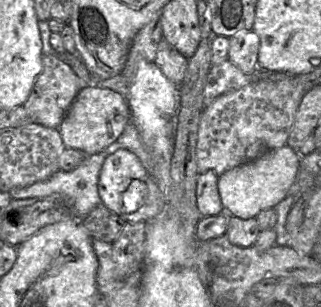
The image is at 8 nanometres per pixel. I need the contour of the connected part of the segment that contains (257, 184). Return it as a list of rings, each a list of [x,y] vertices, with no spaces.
[[[289,145],[268,150],[253,161],[234,167],[219,176],[218,191],[223,210],[243,219],[256,217],[288,196],[297,180],[300,156]]]

